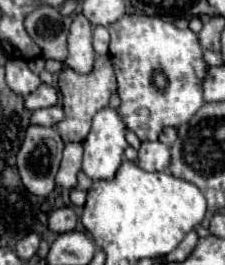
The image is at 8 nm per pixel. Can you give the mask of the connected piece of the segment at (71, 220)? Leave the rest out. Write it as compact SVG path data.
M59 208L49 216L49 230L51 232L71 232L77 224L77 216L71 208Z

